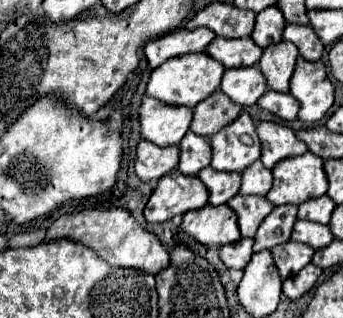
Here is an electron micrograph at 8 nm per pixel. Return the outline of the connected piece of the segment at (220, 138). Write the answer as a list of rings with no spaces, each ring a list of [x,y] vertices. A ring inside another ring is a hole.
[[[247,112],[239,114],[235,122],[219,130],[209,138],[213,148],[211,166],[215,170],[225,172],[243,172],[261,156],[261,142],[255,134],[255,124]],[[249,134],[253,138],[253,146],[245,146],[239,136]]]

